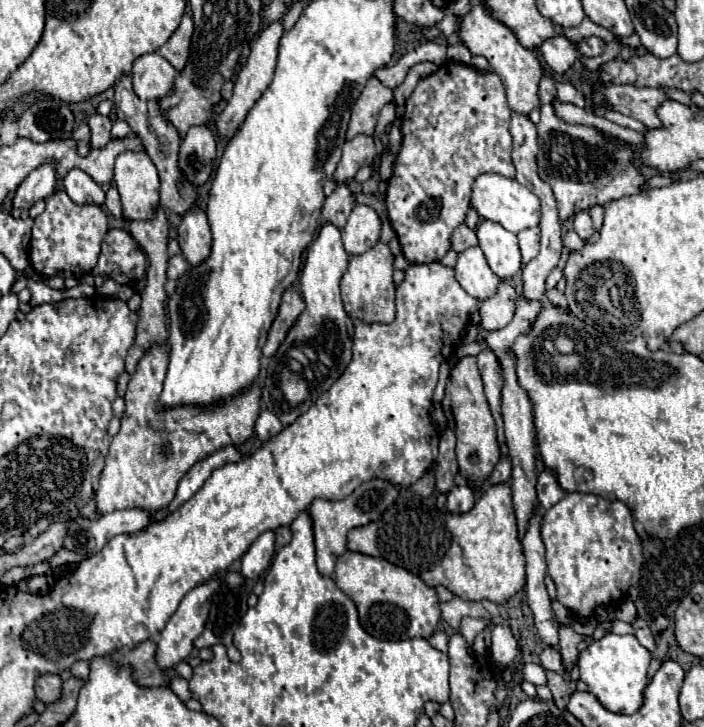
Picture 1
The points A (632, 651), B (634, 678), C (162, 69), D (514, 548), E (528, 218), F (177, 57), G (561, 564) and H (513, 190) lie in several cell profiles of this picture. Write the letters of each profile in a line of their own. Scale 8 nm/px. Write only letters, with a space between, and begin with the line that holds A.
A B
C
D
E H
F
G

